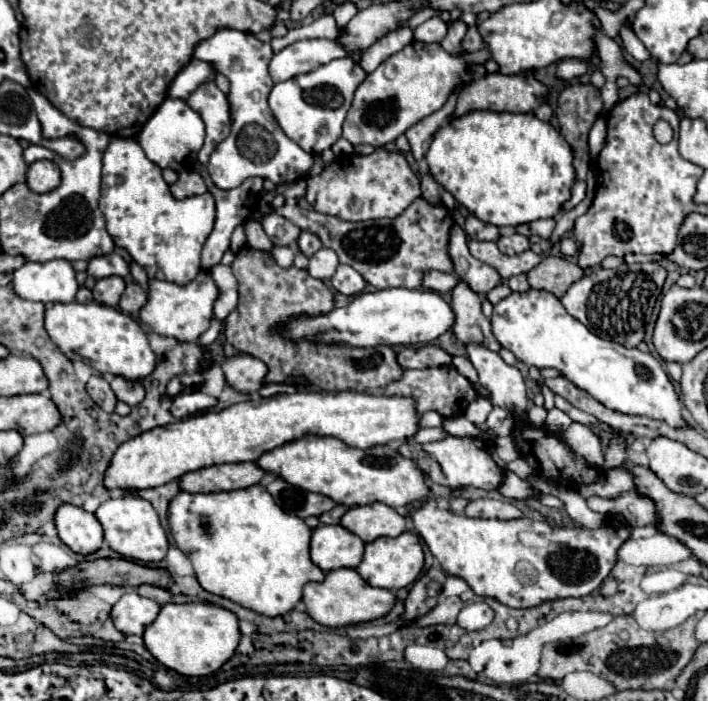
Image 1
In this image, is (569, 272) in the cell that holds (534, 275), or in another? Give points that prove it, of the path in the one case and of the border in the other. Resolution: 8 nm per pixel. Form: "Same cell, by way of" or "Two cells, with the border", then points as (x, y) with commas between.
Same cell, by way of (567, 271)

